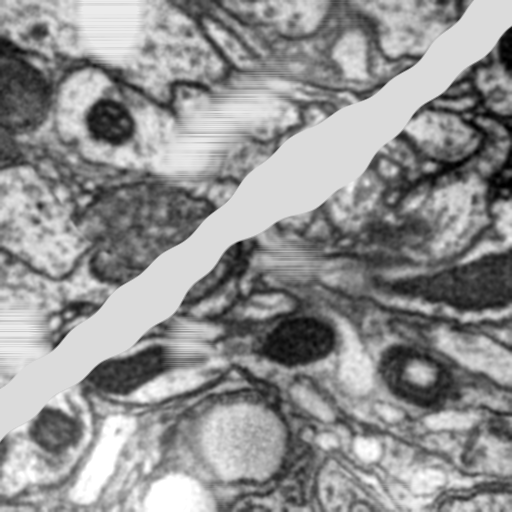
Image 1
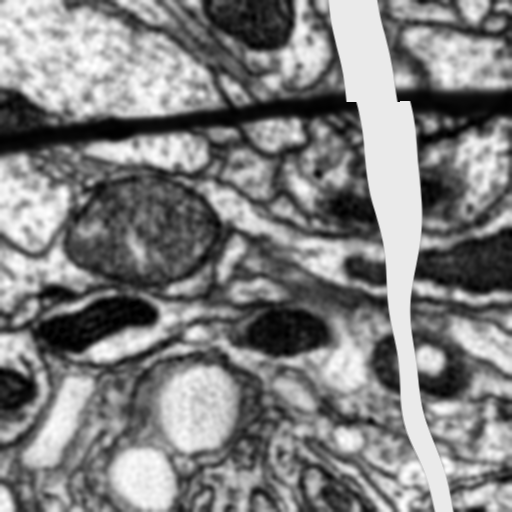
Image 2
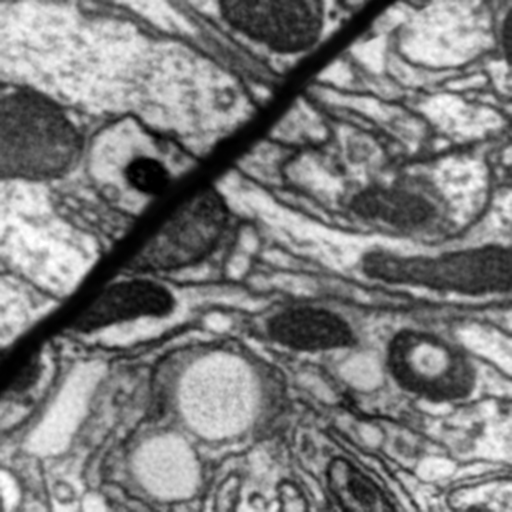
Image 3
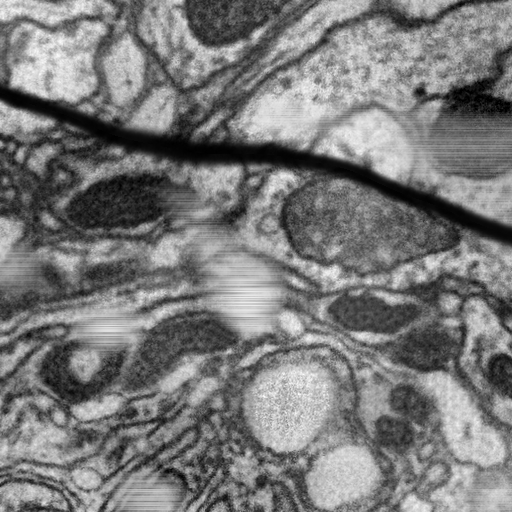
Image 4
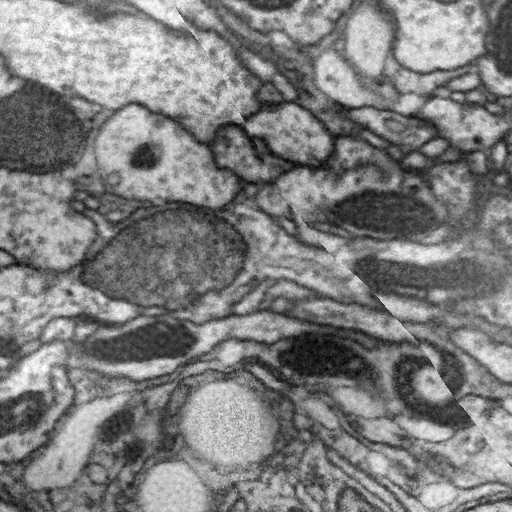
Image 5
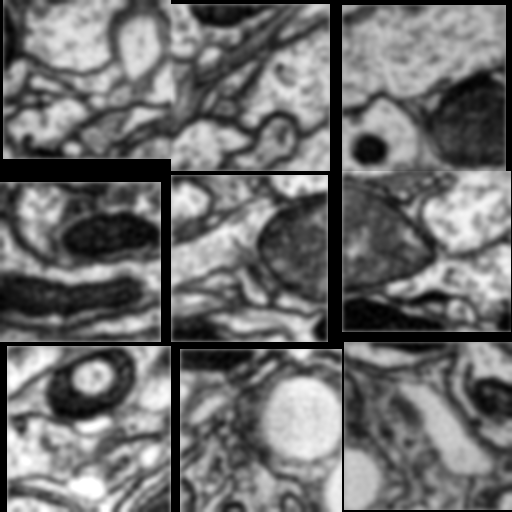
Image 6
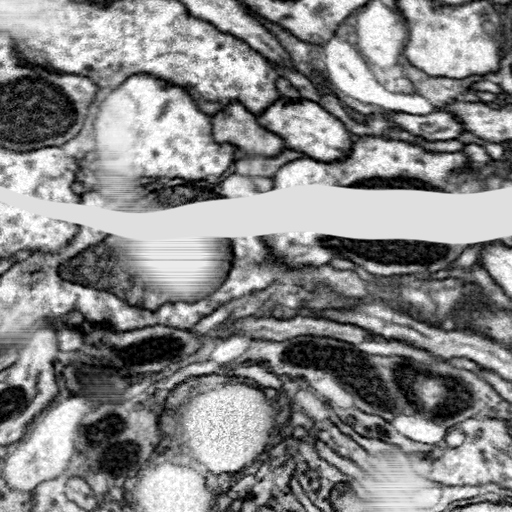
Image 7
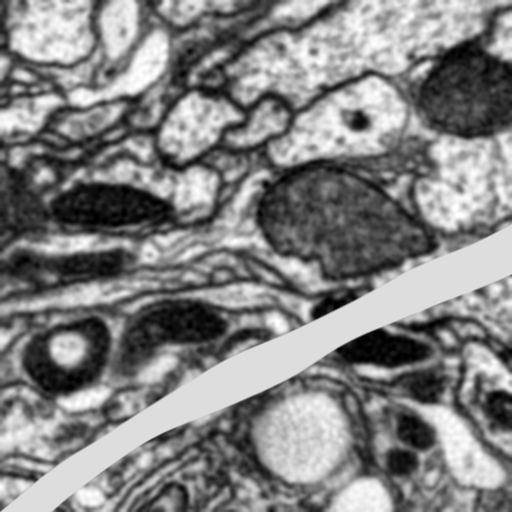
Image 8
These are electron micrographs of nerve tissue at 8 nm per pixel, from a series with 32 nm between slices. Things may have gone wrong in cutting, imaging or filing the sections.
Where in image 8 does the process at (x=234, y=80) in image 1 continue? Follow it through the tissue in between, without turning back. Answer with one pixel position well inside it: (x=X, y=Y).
(x=215, y=79)

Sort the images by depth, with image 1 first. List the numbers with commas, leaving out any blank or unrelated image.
1, 2, 3, 6, 5, 8, 4, 7

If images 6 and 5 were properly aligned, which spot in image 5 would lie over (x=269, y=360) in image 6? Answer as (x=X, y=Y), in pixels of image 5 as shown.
(x=259, y=365)

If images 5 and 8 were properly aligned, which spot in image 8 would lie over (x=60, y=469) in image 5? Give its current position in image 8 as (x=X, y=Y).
(x=467, y=469)

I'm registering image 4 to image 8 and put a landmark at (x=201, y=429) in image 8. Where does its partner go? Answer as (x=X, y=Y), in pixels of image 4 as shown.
(x=197, y=409)

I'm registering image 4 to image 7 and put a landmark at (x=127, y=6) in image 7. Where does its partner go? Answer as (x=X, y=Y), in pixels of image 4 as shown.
(x=382, y=31)

